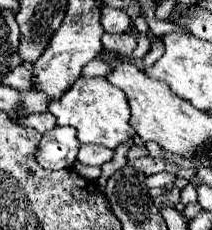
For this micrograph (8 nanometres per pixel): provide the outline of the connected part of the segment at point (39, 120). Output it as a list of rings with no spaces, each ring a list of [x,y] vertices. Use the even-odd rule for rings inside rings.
[[[41,113],[41,115],[27,115],[27,117],[19,117],[17,119],[19,125],[23,127],[31,127],[37,133],[45,133],[49,129],[55,127],[55,117],[51,117],[51,113]]]

